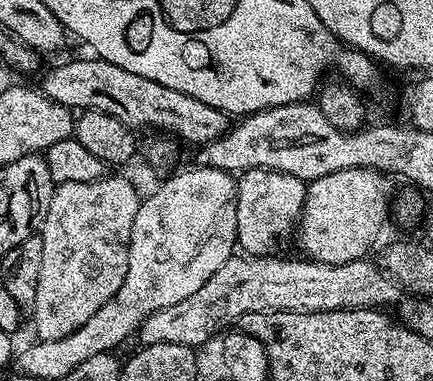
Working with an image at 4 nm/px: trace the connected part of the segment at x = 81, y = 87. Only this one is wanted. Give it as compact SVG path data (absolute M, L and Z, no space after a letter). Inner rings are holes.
M99 58L91 59L72 60L69 64L60 64L57 68L50 69L48 73L45 71L42 91L54 102L65 104L73 110L110 114L110 118L118 118L118 122L122 122L127 128L133 130L157 128L155 130L157 133L167 134L180 142L185 140L188 144L196 144L195 146L209 144L210 141L218 139L223 132L228 131L229 117L217 108L206 106L206 102L198 102L198 98L190 98L190 94L182 94L182 90L170 90L170 86L150 82L150 78L142 78L142 74L130 74L130 70L122 70L122 66L114 66Z

